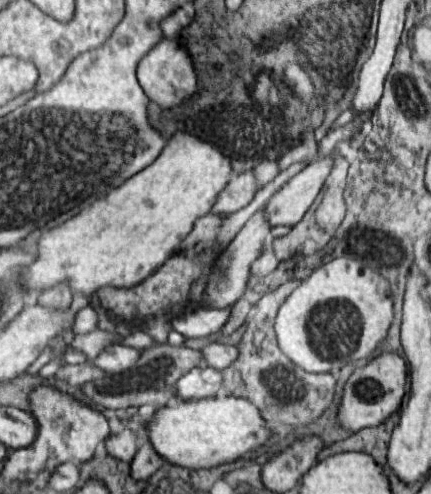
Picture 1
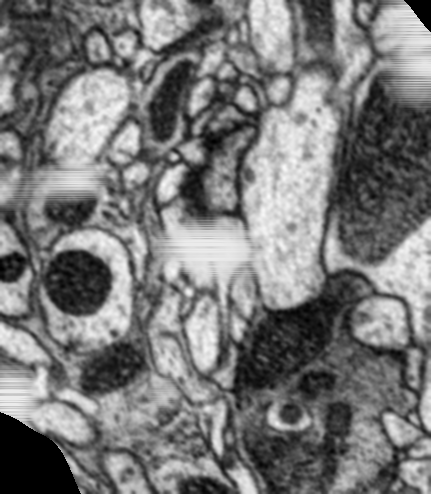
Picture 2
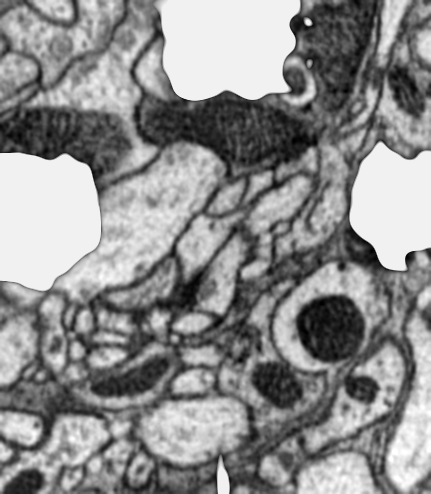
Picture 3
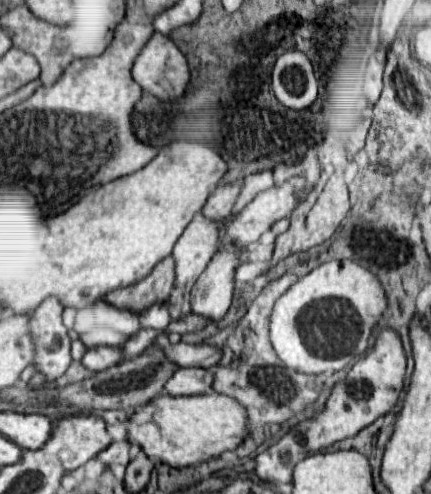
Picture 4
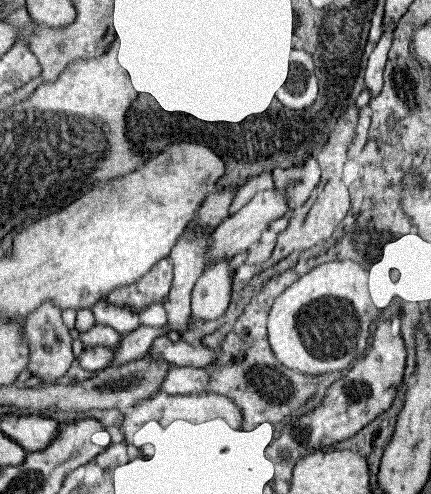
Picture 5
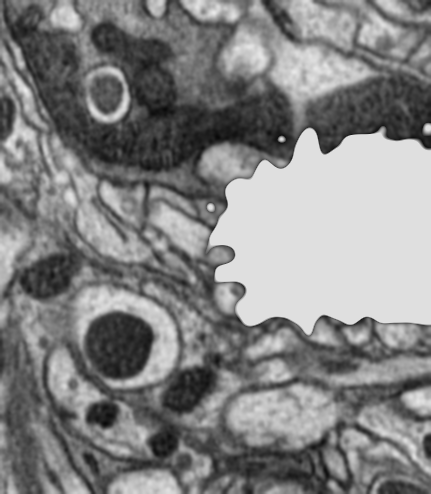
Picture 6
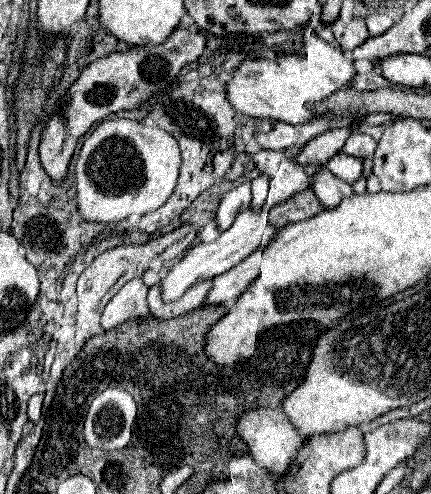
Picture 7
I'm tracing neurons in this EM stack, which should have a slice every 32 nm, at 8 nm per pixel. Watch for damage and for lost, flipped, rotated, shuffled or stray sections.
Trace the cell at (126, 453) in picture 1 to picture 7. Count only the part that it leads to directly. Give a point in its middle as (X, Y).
(349, 34)

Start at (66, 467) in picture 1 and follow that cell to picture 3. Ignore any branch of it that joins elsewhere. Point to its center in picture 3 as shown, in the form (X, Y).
(71, 479)

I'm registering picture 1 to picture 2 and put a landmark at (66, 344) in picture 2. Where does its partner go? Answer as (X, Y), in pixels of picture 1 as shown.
(387, 297)

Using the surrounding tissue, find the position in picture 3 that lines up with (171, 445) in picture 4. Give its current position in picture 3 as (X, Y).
(171, 445)

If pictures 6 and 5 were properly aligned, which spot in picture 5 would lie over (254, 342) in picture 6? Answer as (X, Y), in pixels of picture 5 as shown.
(193, 347)

